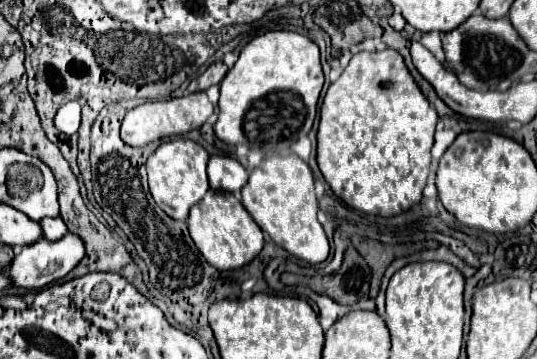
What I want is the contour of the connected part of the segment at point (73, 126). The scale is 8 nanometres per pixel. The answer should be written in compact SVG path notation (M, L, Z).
M68 102L68 104L64 104L64 106L58 110L58 114L56 114L56 118L54 118L54 126L56 126L60 132L72 136L72 134L78 134L80 120L82 120L82 116L80 116L80 106L78 106L78 102Z

